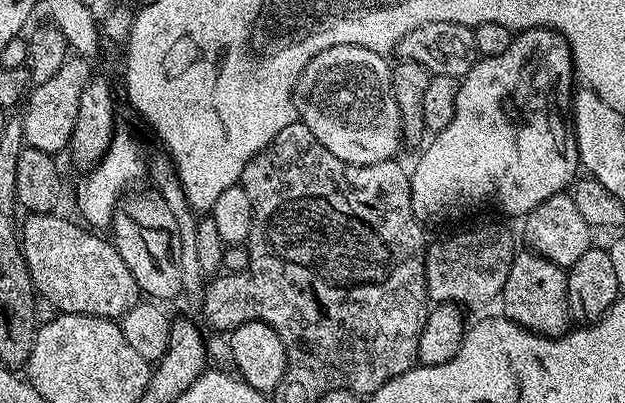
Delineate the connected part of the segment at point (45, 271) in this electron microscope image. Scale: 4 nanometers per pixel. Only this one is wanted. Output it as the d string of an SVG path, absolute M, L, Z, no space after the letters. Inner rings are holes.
M55 212L25 216L18 229L26 267L37 294L57 305L55 308L61 313L113 319L123 317L130 307L137 305L142 294L134 275L130 275L130 267L126 267L122 255L118 255L115 244L83 224L75 225L56 216Z

